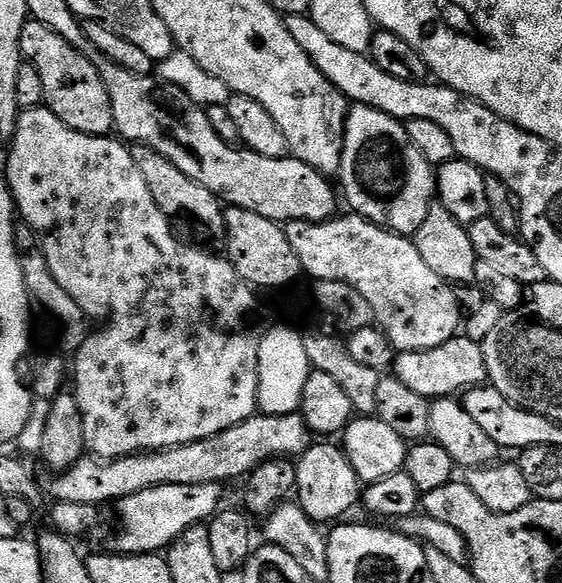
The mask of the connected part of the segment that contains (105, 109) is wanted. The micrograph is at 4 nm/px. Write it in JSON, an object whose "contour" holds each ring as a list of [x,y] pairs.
{"contour":[[[29,21],[22,29],[20,53],[34,69],[38,69],[38,77],[42,77],[43,106],[78,133],[105,137],[113,134],[110,93],[106,93],[106,85],[98,69],[94,69],[92,62],[78,53],[70,41],[58,37],[58,33],[46,25]]]}

